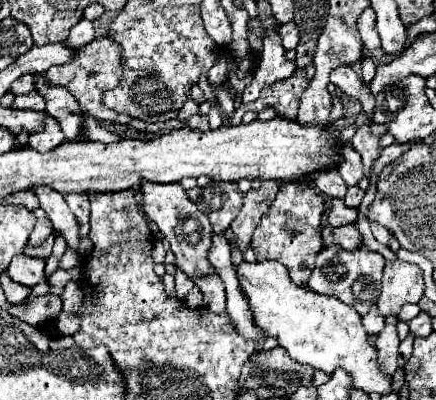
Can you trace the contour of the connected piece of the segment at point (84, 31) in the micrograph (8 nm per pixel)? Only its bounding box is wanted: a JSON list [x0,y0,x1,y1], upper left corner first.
[65,19,93,49]

